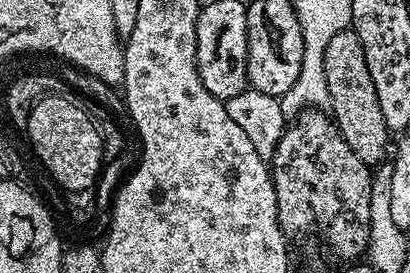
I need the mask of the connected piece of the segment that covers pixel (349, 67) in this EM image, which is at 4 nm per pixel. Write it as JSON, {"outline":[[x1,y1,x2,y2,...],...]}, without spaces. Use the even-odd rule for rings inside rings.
{"outline":[[354,29,336,32,336,37,328,40,328,49,324,51,324,80,328,80,328,110,342,139,366,166,377,167,385,154,387,157,392,134,384,124,384,112,380,112,376,84,372,84,372,72,368,72,368,60,364,60,364,44,360,44,360,36,356,36]]}

